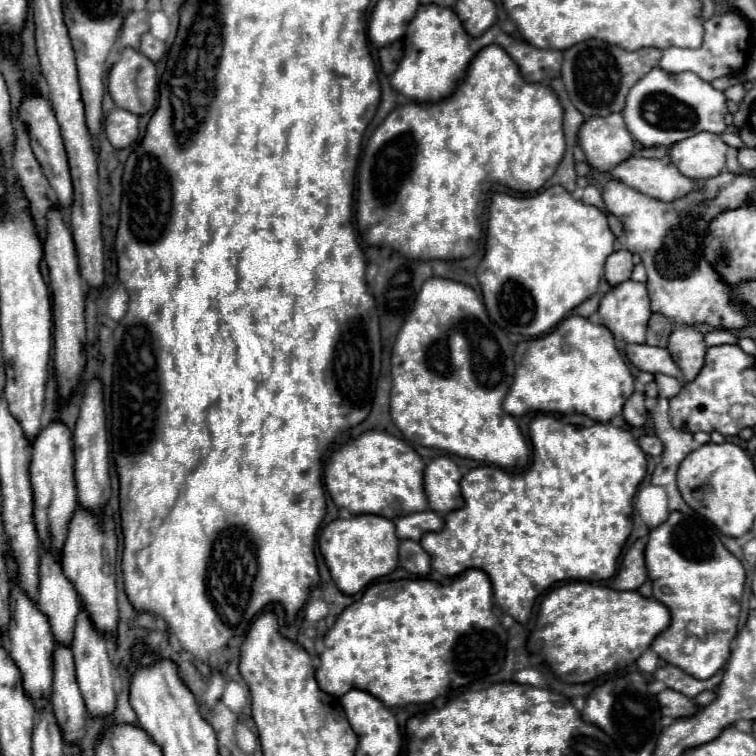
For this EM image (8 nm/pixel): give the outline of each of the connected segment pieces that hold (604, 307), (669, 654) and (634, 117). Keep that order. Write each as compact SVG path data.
M625 281L613 287L599 305L603 325L625 343L645 343L647 321L651 317L649 295L643 283Z
M673 511L663 525L651 529L645 561L649 579L653 581L653 597L671 611L671 625L655 637L651 649L663 661L683 667L683 671L695 679L713 677L723 663L703 663L703 651L697 649L707 633L721 631L703 629L703 623L729 623L727 631L731 635L737 633L739 599L745 587L745 569L741 561L723 547L719 535L707 521L693 519L679 511Z
M651 69L641 81L637 81L629 95L623 111L625 125L629 133L645 147L671 147L695 133L723 133L727 129L725 113L727 113L727 97L713 89L709 83L699 79L695 73L665 73L663 69Z

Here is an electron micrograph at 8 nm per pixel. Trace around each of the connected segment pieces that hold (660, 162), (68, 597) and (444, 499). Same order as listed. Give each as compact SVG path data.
M631 157L617 165L615 169L611 169L611 175L623 181L627 187L665 203L681 199L683 195L701 189L699 181L681 175L667 157L665 159Z
M49 553L41 555L39 565L39 611L47 615L55 643L67 643L71 647L75 615L79 613L79 597L71 581L63 575L61 565Z
M445 455L435 457L425 469L425 493L429 507L441 515L463 507L459 481L459 467Z

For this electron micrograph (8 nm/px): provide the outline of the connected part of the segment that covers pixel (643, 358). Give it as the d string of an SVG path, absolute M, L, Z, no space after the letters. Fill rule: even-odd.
M625 345L627 359L641 371L649 373L663 373L669 377L681 377L679 367L671 359L665 347L651 347L651 345Z

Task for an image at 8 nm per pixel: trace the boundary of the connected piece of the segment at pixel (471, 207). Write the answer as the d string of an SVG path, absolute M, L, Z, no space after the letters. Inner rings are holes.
M489 45L477 53L477 57L471 61L465 79L459 83L457 91L439 101L439 103L407 103L403 107L393 109L387 119L375 129L371 139L365 145L363 151L363 161L359 169L359 195L357 195L357 227L367 245L373 247L389 247L397 251L399 255L407 255L407 259L439 259L439 261L455 261L455 259L465 259L471 257L481 241L481 215L485 207L483 189L489 189L493 183L507 185L513 191L519 193L529 193L541 189L555 169L559 167L561 159L565 153L565 139L563 139L563 107L557 99L557 95L551 91L551 87L543 83L527 83L523 81L519 67L515 61L499 47L499 45Z

